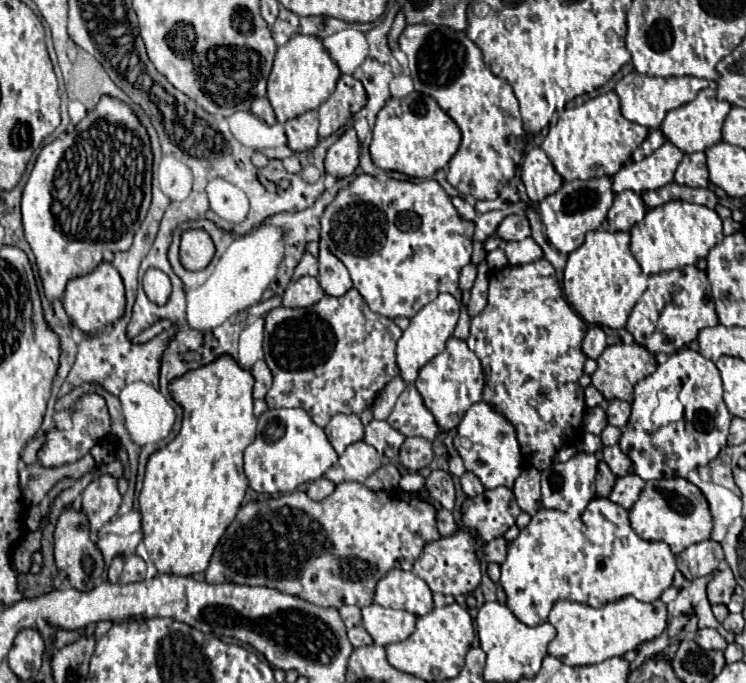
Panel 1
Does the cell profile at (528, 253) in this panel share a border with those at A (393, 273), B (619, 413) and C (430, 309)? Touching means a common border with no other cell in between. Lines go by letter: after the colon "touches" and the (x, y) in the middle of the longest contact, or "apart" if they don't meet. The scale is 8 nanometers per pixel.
A: apart
B: apart
C: apart

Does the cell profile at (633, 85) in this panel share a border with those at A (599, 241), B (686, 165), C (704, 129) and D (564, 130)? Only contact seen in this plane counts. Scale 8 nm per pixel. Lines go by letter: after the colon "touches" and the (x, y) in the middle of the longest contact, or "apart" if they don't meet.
A: apart
B: apart
C: touches (682, 105)
D: touches (626, 117)

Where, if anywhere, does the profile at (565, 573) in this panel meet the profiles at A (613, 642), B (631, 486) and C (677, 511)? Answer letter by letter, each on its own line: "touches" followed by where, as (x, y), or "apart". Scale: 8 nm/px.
A: touches (600, 605)
B: touches (617, 503)
C: touches (648, 539)

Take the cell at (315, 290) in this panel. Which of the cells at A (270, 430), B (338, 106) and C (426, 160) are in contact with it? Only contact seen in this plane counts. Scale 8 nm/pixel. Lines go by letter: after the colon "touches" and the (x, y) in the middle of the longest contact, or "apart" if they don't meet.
A: apart
B: apart
C: apart

